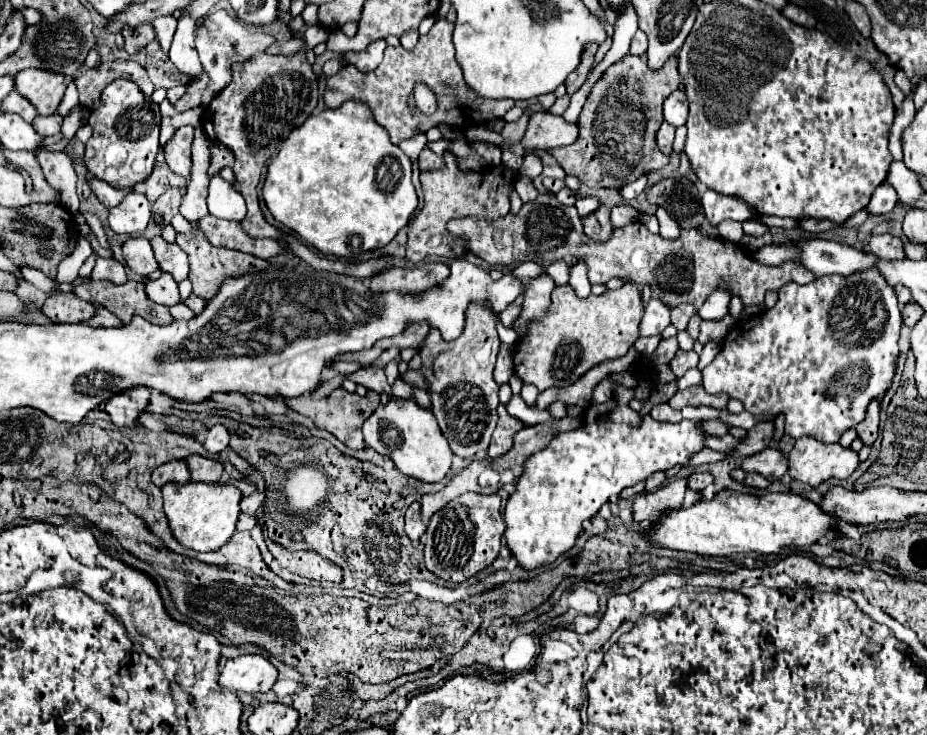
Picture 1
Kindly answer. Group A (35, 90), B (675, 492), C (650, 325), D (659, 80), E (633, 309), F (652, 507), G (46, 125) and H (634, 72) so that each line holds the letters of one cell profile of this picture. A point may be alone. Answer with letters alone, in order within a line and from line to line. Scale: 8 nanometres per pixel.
A
B F
C
D H
E
G

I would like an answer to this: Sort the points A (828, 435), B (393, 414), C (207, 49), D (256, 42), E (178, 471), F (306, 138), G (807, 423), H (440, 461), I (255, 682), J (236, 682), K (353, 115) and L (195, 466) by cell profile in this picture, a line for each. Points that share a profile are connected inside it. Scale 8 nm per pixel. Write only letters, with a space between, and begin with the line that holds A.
A G
B H
C D
E
F K
I J
L

